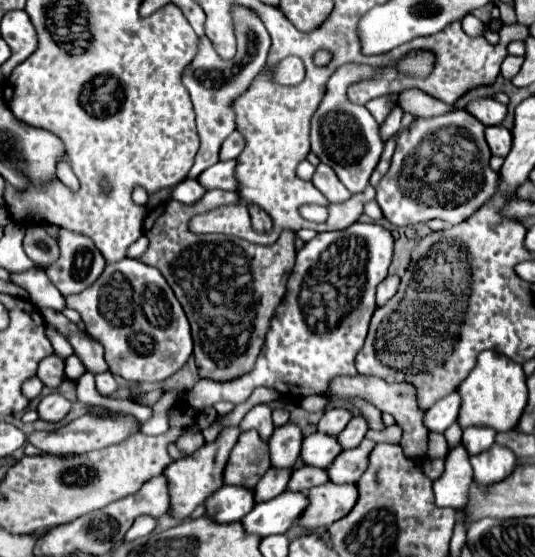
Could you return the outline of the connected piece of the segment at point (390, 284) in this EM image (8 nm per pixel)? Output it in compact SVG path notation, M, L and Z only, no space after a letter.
M388 274L388 276L378 284L378 294L376 294L376 304L378 304L378 306L386 304L386 302L396 294L398 282L400 282L400 276Z

